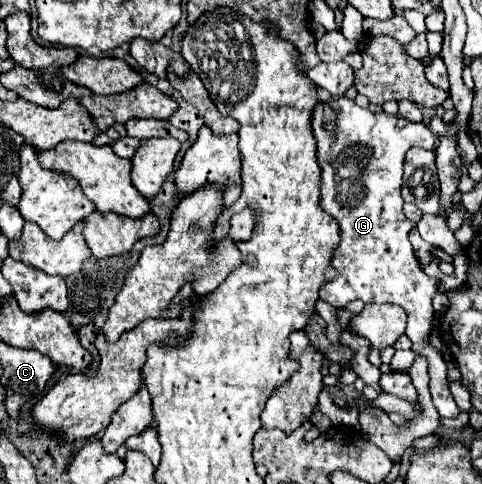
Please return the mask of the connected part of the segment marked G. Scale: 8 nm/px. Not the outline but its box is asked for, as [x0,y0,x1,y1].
[310,96,460,418]

